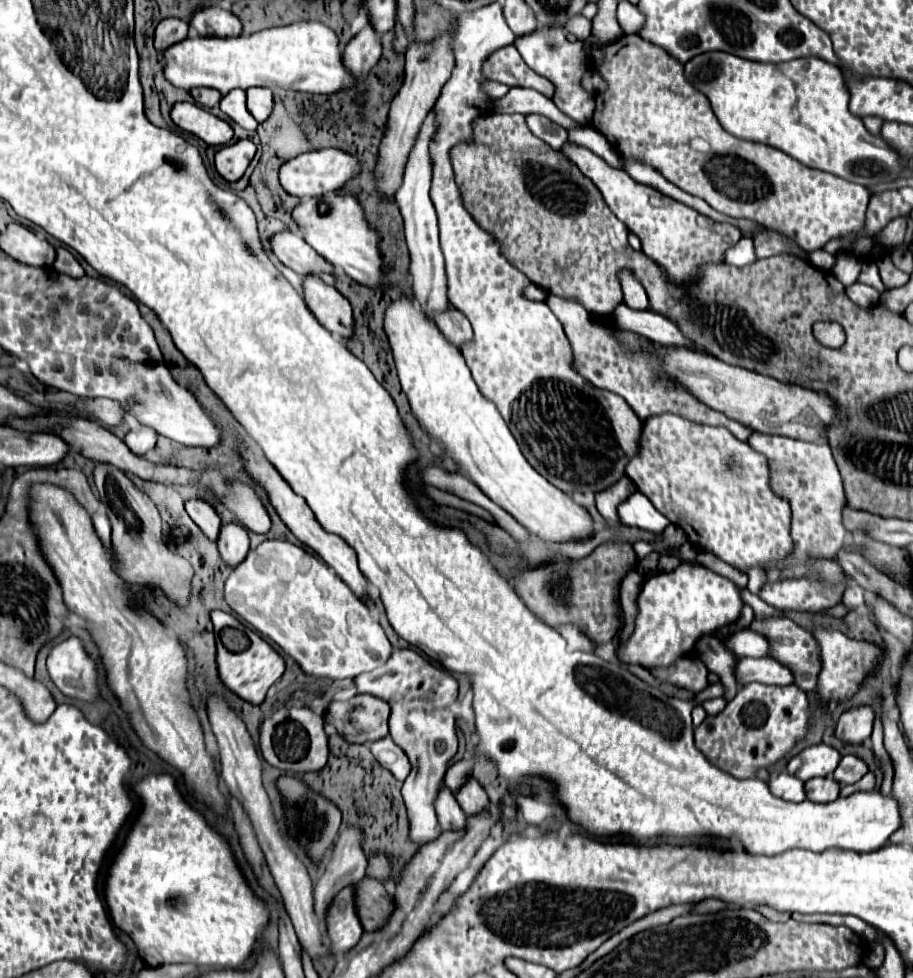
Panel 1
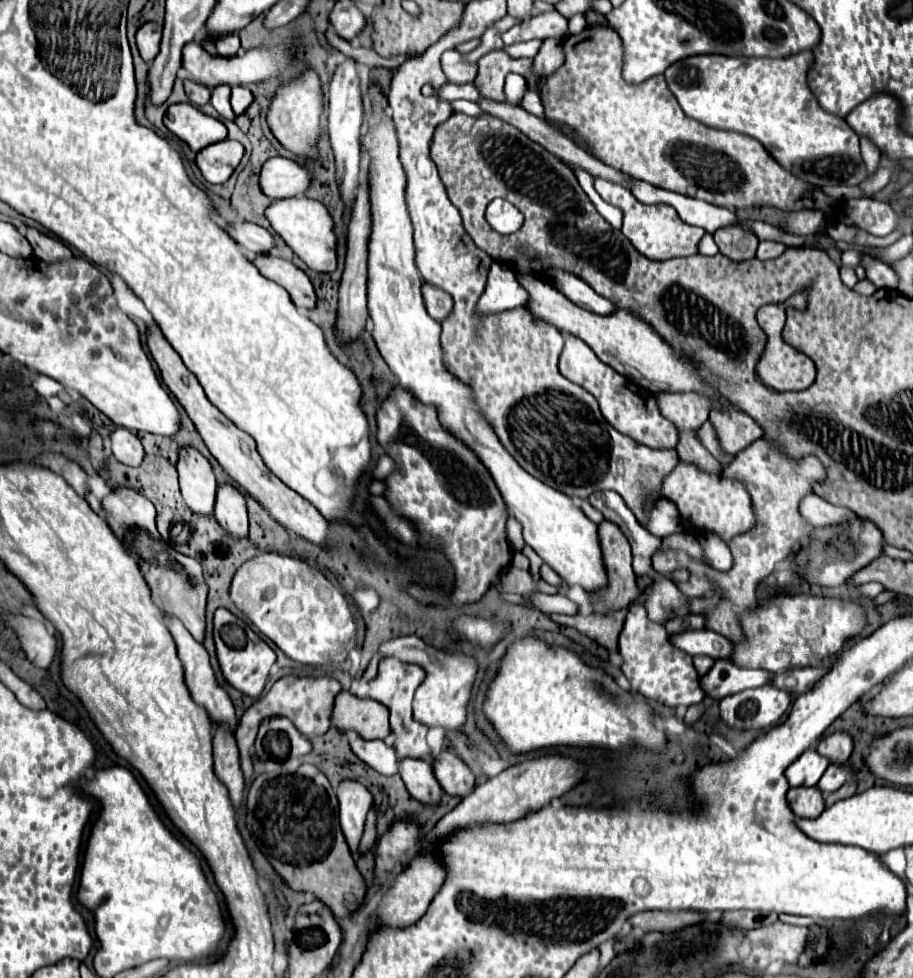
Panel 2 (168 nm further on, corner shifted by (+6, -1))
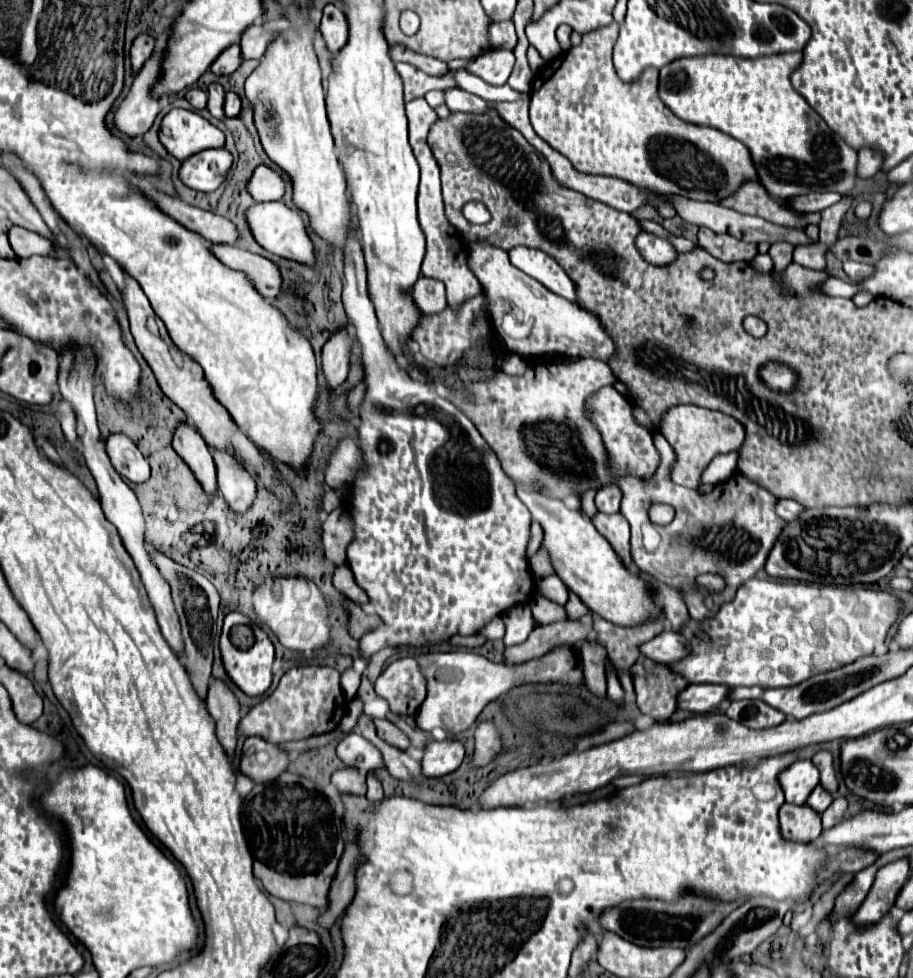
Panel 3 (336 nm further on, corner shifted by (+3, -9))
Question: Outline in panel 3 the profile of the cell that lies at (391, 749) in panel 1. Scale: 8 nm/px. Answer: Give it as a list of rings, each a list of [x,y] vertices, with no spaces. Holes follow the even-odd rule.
[[[349,732],[339,740],[337,756],[347,766],[355,766],[359,770],[371,770],[383,766],[383,758],[379,756],[379,750],[355,732]]]

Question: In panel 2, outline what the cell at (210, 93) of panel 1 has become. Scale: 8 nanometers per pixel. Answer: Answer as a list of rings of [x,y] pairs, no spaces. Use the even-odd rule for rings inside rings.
[[[184,80],[184,88],[186,88],[186,96],[190,98],[190,102],[194,106],[204,106],[210,102],[210,90],[204,88],[202,84],[196,84],[192,80]]]

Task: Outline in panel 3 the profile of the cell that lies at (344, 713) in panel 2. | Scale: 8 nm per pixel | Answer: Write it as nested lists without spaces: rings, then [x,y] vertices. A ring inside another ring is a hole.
[[[375,720],[375,726],[379,728],[379,736],[387,744],[391,744],[391,746],[395,746],[399,750],[407,750],[409,748],[409,736],[401,728],[397,728],[393,722],[389,722],[389,720]]]

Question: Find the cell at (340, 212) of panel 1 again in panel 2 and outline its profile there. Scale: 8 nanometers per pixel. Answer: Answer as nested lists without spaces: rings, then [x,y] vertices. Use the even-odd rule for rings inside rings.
[[[282,198],[274,200],[266,210],[266,218],[270,220],[276,234],[280,234],[286,244],[316,272],[334,272],[336,270],[336,246],[338,238],[334,232],[334,218],[328,208],[312,198]]]

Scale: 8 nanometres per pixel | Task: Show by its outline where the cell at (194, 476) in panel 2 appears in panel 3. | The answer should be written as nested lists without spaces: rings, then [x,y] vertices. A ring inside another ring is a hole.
[[[179,422],[173,434],[173,448],[179,452],[179,456],[183,456],[183,460],[187,460],[189,468],[195,472],[197,480],[201,480],[203,488],[207,488],[207,492],[215,492],[215,462],[203,436],[187,422]]]

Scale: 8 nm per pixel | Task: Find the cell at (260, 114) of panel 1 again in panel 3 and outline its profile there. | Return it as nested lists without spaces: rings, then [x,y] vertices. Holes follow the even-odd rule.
[[[225,92],[225,106],[223,106],[223,110],[225,110],[225,116],[239,116],[239,112],[241,112],[241,100],[239,100],[239,96],[235,94],[235,92]]]

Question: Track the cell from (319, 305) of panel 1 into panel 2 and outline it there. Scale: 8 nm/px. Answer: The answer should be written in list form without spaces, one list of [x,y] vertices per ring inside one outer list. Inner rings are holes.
[[[262,256],[254,262],[258,270],[272,282],[280,284],[292,298],[292,302],[300,310],[314,310],[316,308],[316,290],[310,278],[296,268],[292,262],[286,262],[276,256]]]

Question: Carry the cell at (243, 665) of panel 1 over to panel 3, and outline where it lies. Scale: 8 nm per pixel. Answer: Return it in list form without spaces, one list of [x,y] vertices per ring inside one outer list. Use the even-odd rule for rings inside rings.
[[[232,611],[224,618],[219,638],[222,662],[225,664],[227,674],[231,676],[231,680],[233,680],[247,696],[261,696],[261,694],[271,686],[271,666],[273,666],[273,660],[275,660],[275,650],[273,650],[273,644],[271,644],[269,636],[267,636],[259,626],[255,626],[255,644],[253,644],[251,648],[239,650],[237,646],[233,646],[229,639],[230,630],[233,626],[240,624],[252,625],[253,623],[249,617],[238,611]]]

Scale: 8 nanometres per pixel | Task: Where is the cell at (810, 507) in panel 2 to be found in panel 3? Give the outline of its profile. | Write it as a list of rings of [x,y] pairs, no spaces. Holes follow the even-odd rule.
[[[777,500],[777,504],[775,504],[775,514],[785,522],[795,520],[795,516],[799,516],[801,510],[803,510],[803,506],[799,506],[795,500]]]

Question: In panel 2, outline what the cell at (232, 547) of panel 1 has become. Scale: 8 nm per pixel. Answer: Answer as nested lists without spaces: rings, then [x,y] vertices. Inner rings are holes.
[[[222,484],[218,488],[214,518],[230,538],[246,538],[248,536],[246,504],[244,504],[242,494],[236,488],[226,486],[226,484]]]

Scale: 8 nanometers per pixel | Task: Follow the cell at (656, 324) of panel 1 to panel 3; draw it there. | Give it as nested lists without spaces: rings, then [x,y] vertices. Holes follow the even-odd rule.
[[[517,246],[517,248],[509,250],[509,258],[511,258],[513,266],[517,266],[527,276],[541,282],[551,292],[555,292],[555,294],[571,300],[571,302],[577,302],[575,284],[565,274],[565,270],[557,264],[557,260],[551,258],[549,254],[545,254],[543,250]]]

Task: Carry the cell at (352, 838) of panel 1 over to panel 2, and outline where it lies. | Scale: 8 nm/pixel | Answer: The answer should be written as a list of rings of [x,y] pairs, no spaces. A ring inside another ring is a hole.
[[[344,780],[338,788],[338,802],[340,802],[340,828],[348,842],[352,856],[358,856],[358,846],[364,834],[364,824],[368,810],[372,808],[372,796],[362,784],[352,784]]]

